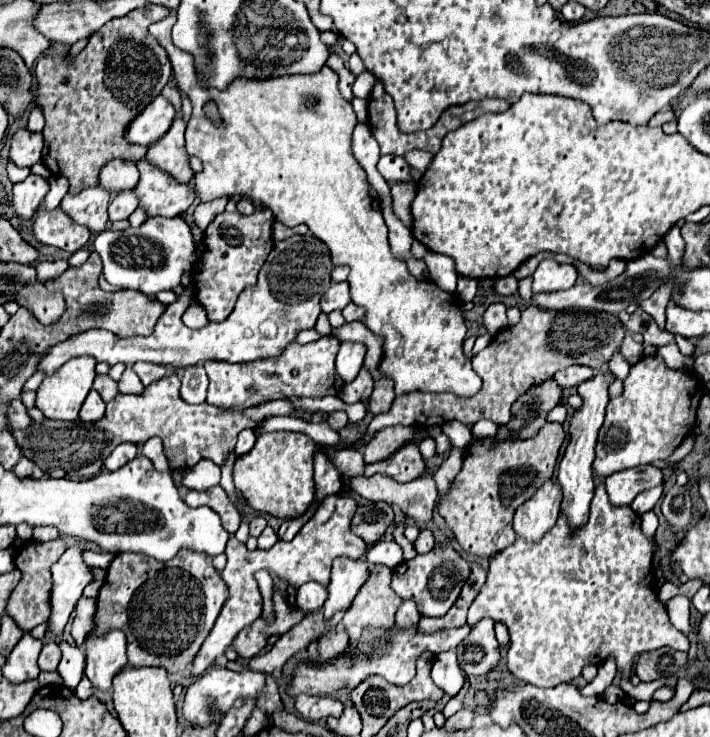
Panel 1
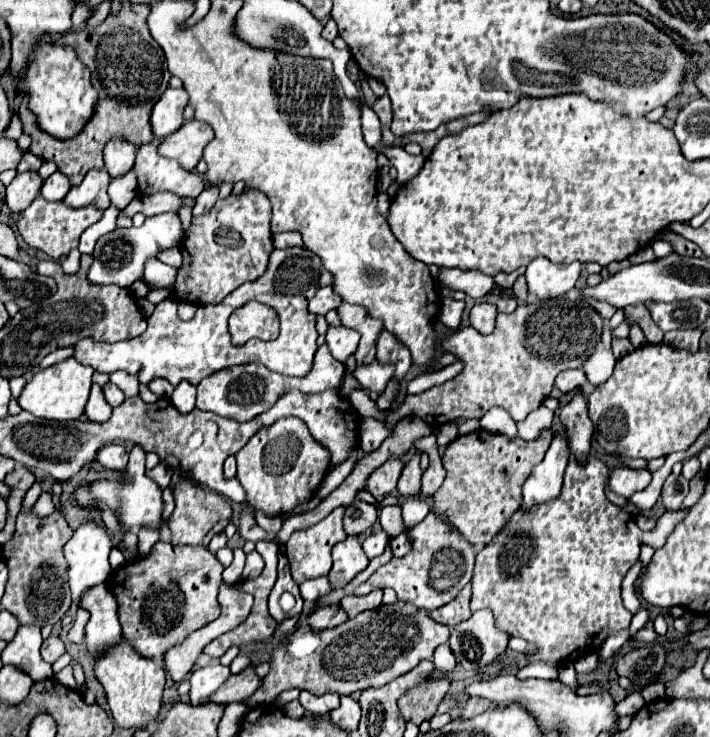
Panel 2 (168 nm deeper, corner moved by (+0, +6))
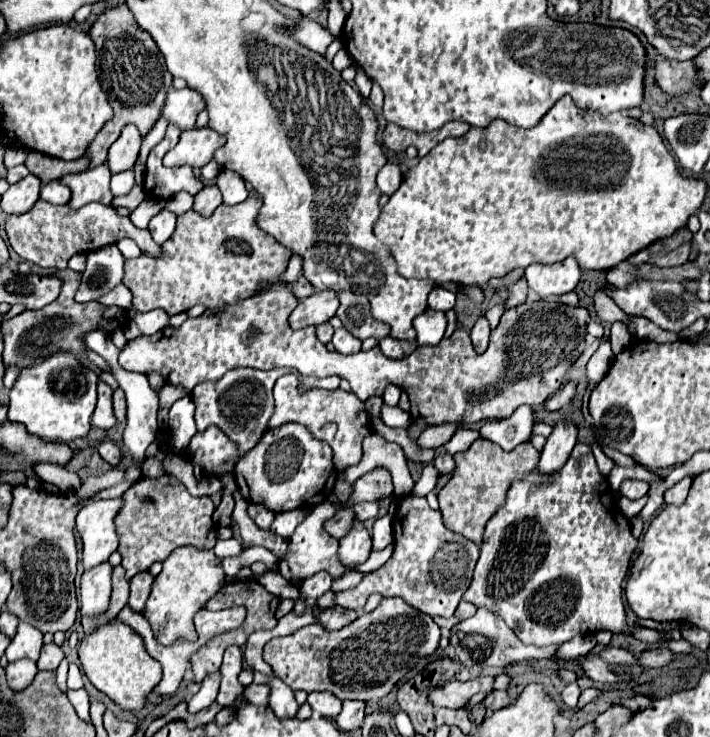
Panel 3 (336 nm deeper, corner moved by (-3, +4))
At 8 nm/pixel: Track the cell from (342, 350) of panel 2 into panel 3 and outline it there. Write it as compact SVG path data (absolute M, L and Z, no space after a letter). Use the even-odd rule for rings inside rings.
M344 327L336 329L336 333L332 337L332 343L334 343L334 347L336 347L338 353L346 353L346 355L348 353L358 353L360 347L362 347L362 341L356 339L356 337L352 337Z

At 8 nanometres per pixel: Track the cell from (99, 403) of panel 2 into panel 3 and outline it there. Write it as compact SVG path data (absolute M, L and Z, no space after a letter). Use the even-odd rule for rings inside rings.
M104 381L98 383L98 405L92 415L92 425L104 431L116 425L116 417L112 413L112 389Z

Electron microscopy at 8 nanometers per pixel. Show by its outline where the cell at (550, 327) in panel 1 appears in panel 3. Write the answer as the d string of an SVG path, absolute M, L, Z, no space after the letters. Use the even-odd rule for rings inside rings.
M274 285L272 289L244 299L244 303L232 303L220 309L208 309L202 317L186 319L180 329L166 327L152 337L138 337L130 341L128 347L120 353L120 367L126 371L146 373L146 371L160 371L166 383L182 385L192 391L202 381L218 381L224 377L226 371L236 367L256 367L256 369L274 369L274 367L290 367L296 369L304 377L330 377L338 375L346 379L352 387L352 393L358 395L360 401L370 397L382 397L388 383L400 387L410 395L412 403L412 421L424 427L444 425L444 423L460 423L460 425L474 425L478 421L492 421L492 419L508 419L520 405L542 405L546 403L562 385L568 369L584 351L584 335L586 323L590 315L584 307L568 307L556 301L534 301L530 305L518 305L510 311L504 311L500 317L498 327L490 333L490 345L486 353L478 355L470 345L470 335L466 329L458 327L452 337L442 339L434 347L418 347L410 357L404 359L388 359L382 355L380 347L370 351L360 351L356 355L342 355L330 353L314 335L314 327L292 331L288 325L288 315L298 305L296 297L290 293L290 285Z

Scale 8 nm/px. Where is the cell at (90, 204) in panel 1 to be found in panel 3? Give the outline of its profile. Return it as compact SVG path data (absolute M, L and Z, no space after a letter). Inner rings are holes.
M106 165L92 167L90 171L80 175L66 175L62 183L66 183L72 189L72 199L68 201L72 209L80 209L82 205L92 201L102 205L110 205L112 201L110 169Z

